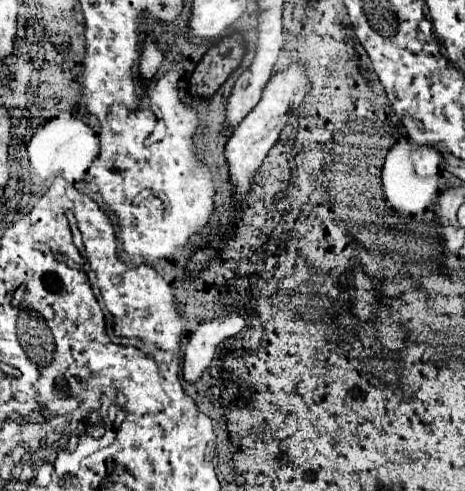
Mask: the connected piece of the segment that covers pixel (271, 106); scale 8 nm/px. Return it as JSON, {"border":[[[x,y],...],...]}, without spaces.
{"border":[[[299,60],[289,62],[289,66],[285,70],[277,72],[277,74],[273,74],[269,78],[269,82],[267,82],[257,106],[235,128],[233,136],[229,138],[229,142],[225,146],[225,156],[227,156],[227,162],[229,162],[237,202],[241,202],[243,196],[251,190],[253,174],[261,166],[261,162],[267,156],[267,152],[271,150],[271,146],[279,140],[281,130],[285,128],[285,124],[293,116],[293,112],[303,104],[303,98],[307,96],[309,90],[311,90],[311,82],[309,82],[307,66],[303,66]]]}

